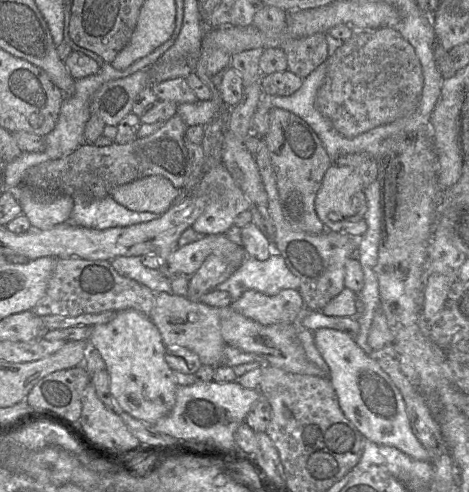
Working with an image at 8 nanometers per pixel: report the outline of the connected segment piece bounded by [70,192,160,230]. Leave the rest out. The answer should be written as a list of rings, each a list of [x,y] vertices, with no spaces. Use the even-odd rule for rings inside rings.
[[[76,192],[72,197],[74,207],[70,222],[81,227],[105,230],[150,222],[160,217],[156,213],[129,210],[117,203],[110,195],[95,199],[90,192]]]

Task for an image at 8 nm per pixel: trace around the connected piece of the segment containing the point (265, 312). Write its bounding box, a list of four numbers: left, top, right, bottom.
[230,289,305,325]

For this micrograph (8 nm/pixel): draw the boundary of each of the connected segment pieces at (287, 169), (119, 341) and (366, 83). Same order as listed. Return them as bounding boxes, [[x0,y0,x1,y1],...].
[[262,108,333,235],[89,310,177,425],[315,27,423,138]]

